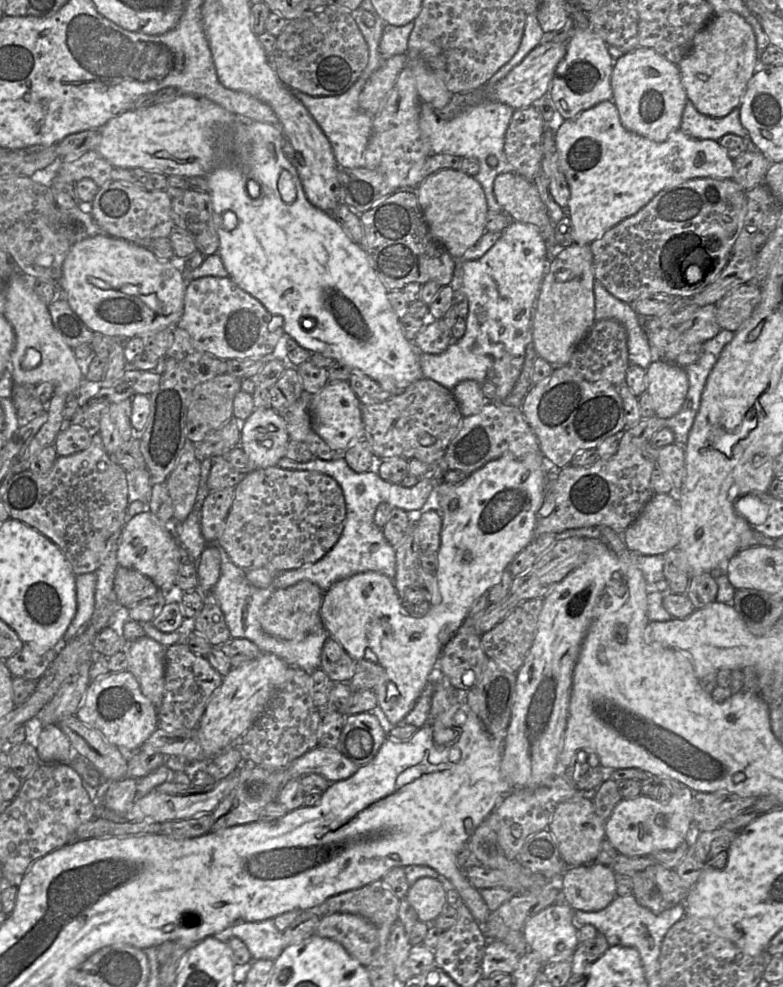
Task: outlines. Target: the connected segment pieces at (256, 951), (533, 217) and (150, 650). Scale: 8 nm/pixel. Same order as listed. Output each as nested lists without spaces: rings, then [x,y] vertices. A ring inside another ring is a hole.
[[[273,919],[258,922],[239,922],[232,926],[231,936],[240,938],[246,944],[254,960],[269,959],[275,961],[286,947],[283,932],[276,928]]]
[[[513,172],[502,173],[494,180],[493,192],[497,203],[511,220],[533,224],[539,229],[550,222],[548,209],[533,181]]]
[[[147,635],[125,644],[127,670],[139,683],[142,693],[156,709],[161,706],[164,693],[164,647]]]

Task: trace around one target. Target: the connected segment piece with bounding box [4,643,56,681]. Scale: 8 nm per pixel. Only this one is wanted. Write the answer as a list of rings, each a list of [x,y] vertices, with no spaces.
[[[24,643],[19,652],[4,661],[14,677],[37,681],[45,673],[55,656],[56,651],[53,648],[44,653],[37,653],[29,643]]]

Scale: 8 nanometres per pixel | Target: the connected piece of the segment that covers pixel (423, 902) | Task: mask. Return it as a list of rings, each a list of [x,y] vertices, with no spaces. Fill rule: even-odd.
[[[423,877],[409,887],[405,897],[419,921],[431,924],[447,905],[446,891],[435,878]]]

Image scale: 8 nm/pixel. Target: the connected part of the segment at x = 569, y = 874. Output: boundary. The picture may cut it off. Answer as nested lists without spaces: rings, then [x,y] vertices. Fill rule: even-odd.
[[[598,862],[567,867],[560,878],[561,900],[573,910],[603,910],[617,896],[616,881],[612,869]]]

